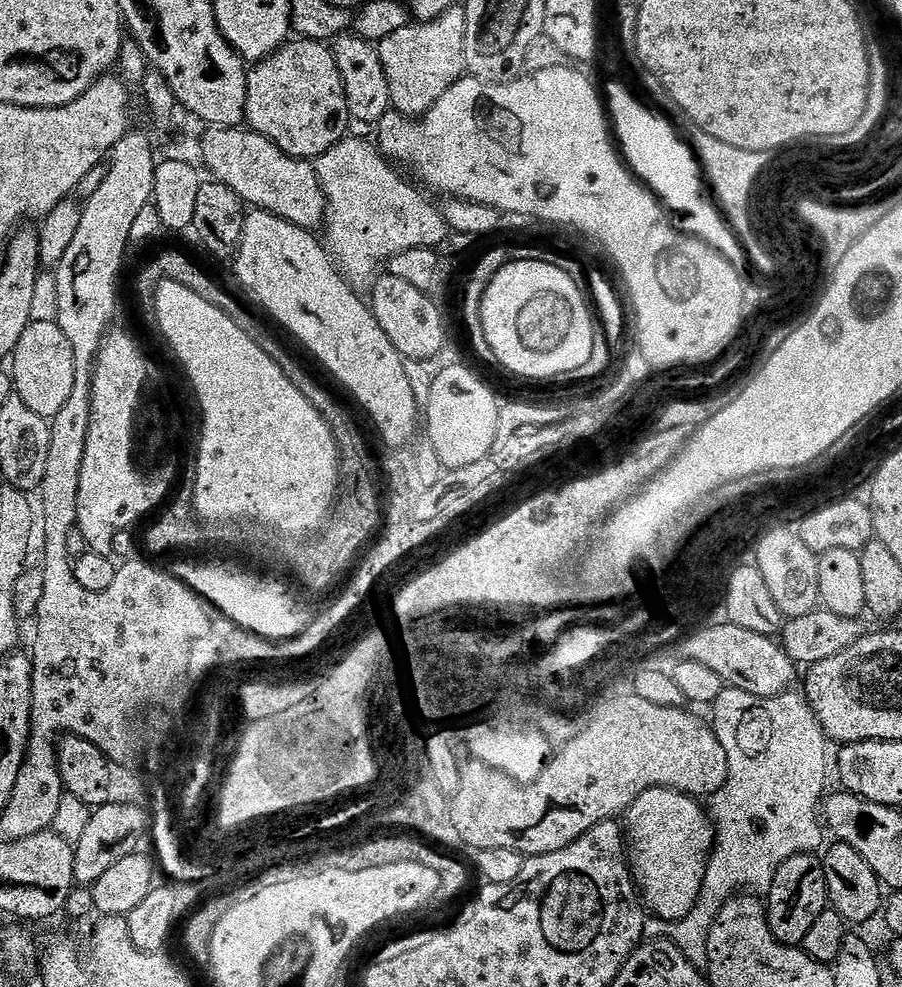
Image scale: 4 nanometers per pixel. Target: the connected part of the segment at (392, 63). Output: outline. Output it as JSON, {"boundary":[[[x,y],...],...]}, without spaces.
{"boundary":[[[453,6],[436,20],[409,22],[402,30],[379,41],[378,51],[390,82],[392,108],[404,116],[423,118],[459,80],[465,79],[466,14],[463,7]]]}

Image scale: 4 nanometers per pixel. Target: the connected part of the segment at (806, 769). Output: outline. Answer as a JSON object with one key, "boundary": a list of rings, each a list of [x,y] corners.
{"boundary":[[[726,686],[720,691],[718,698],[710,706],[710,712],[712,712],[710,727],[712,731],[716,733],[718,742],[722,742],[722,750],[726,750],[726,758],[728,759],[728,780],[710,798],[710,815],[714,821],[716,830],[716,843],[714,845],[712,858],[708,862],[704,886],[700,891],[700,901],[696,903],[692,913],[684,920],[677,920],[672,923],[664,922],[659,925],[659,935],[664,938],[671,937],[674,943],[683,950],[685,956],[697,966],[707,965],[708,931],[712,929],[715,918],[717,914],[720,913],[720,907],[741,890],[760,890],[756,888],[767,890],[771,888],[772,880],[776,876],[776,871],[782,866],[782,862],[786,862],[792,856],[799,854],[799,852],[815,853],[817,851],[816,847],[823,842],[824,836],[826,837],[825,829],[822,827],[822,801],[826,796],[824,783],[828,780],[828,747],[830,747],[830,741],[824,734],[824,727],[820,725],[819,720],[816,719],[816,712],[812,708],[812,705],[808,703],[803,695],[792,695],[793,694],[785,694],[783,696],[755,696],[741,688]]]}

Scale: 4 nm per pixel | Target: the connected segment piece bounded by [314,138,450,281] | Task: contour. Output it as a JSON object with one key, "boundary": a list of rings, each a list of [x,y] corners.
{"boundary":[[[345,138],[315,157],[314,167],[326,201],[327,243],[349,277],[377,279],[379,268],[398,254],[419,248],[437,249],[450,233],[444,213],[411,188],[368,140]]]}

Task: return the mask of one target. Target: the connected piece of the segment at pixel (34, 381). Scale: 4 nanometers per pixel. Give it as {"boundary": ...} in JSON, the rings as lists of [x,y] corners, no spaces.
{"boundary":[[[55,322],[29,324],[26,334],[22,334],[15,352],[10,357],[10,373],[15,384],[15,395],[20,396],[30,410],[34,410],[36,414],[45,418],[55,418],[62,410],[62,406],[66,406],[66,398],[70,398],[74,390],[75,369],[74,350],[66,334],[62,334],[60,325]]]}

